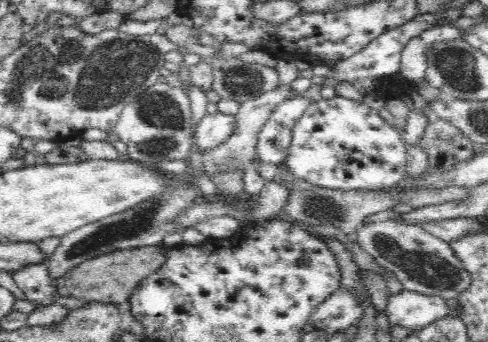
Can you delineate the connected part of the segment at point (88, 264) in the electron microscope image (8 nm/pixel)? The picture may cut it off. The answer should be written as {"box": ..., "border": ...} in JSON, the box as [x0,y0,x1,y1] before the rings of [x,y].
{"box":[54,246,169,304],"border":[[[145,246],[133,249],[117,249],[113,253],[98,255],[83,261],[54,281],[57,296],[76,297],[83,301],[120,304],[130,299],[133,291],[152,272],[156,272],[167,259],[169,248]]]}

